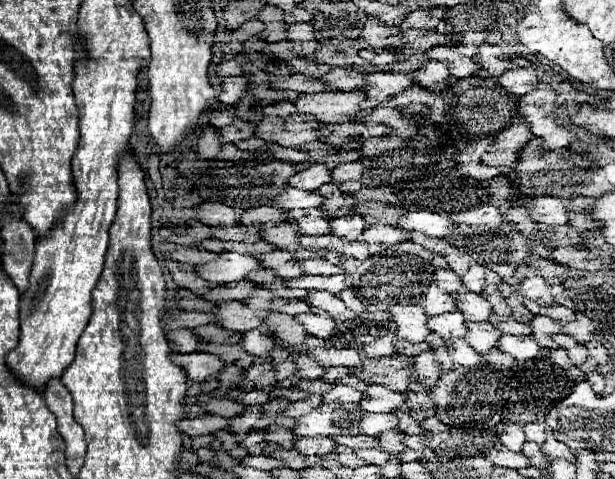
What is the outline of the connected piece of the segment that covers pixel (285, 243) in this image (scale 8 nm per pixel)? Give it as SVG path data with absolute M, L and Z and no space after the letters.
M277 224L277 226L271 226L271 228L261 228L259 238L269 242L271 246L275 246L279 250L291 252L295 260L305 260L309 256L321 256L319 250L309 252L309 250L299 246L299 234L295 232L293 224Z

